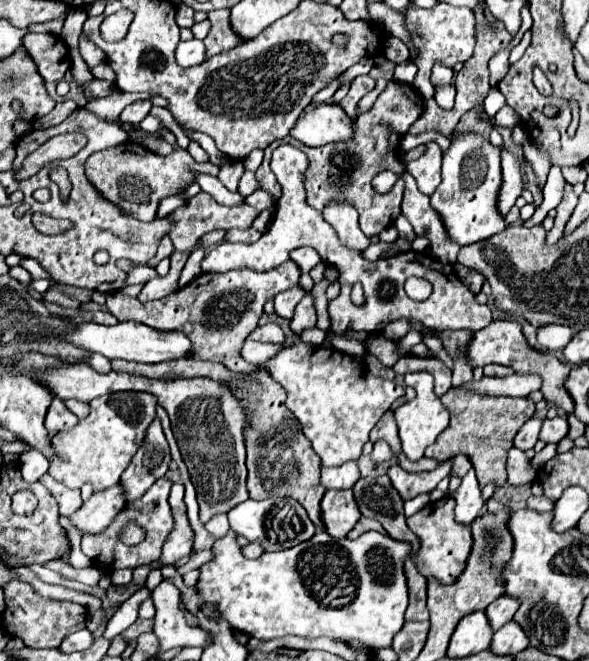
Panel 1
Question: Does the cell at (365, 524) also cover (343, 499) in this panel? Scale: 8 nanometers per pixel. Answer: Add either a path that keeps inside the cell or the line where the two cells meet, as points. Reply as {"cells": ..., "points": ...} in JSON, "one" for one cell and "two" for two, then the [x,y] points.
{"cells":"two","points":[[347,538],[349,531],[351,531],[351,529],[355,527],[357,521],[359,521],[359,519],[362,516]]}

